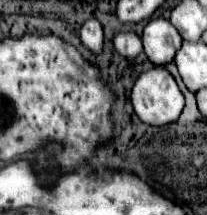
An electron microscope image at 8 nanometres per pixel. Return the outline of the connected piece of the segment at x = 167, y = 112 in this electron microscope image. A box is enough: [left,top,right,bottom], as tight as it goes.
[130,67,184,127]

